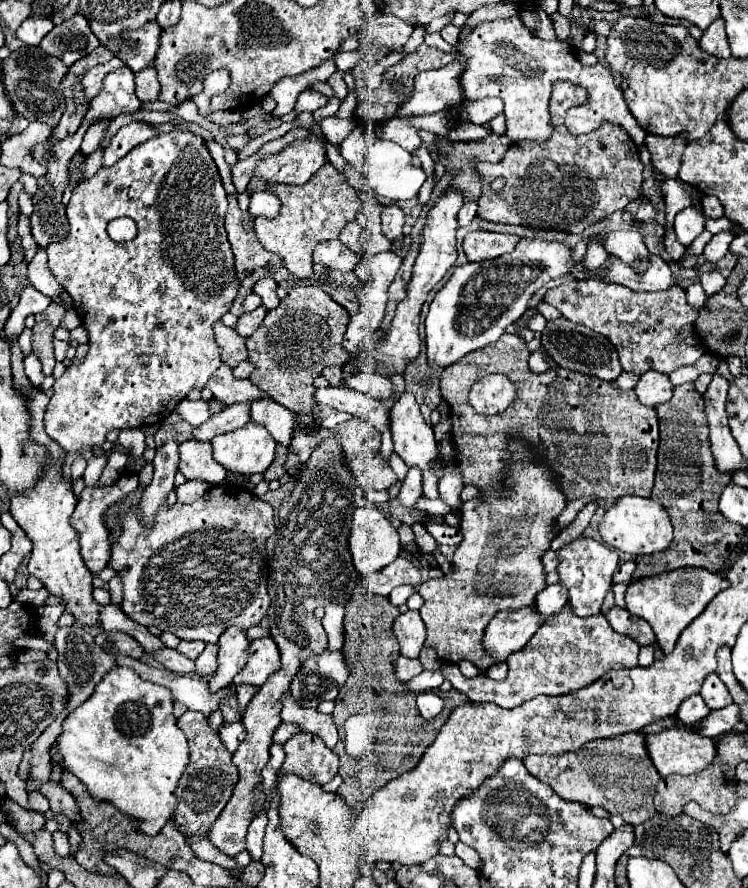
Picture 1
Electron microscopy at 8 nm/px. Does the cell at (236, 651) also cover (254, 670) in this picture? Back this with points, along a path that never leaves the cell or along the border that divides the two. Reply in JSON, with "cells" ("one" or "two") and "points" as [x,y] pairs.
{"cells":"two","points":[[233,685],[233,677],[247,664],[247,649],[249,649],[251,641]]}

